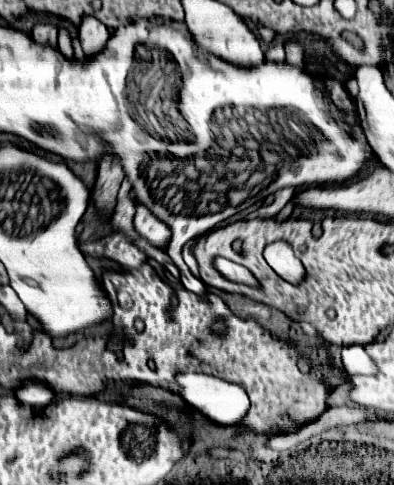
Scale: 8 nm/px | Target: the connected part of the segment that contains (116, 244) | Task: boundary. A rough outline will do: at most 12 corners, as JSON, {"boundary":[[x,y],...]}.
{"boundary":[[120,232],[86,242],[80,250],[140,268],[146,254]]}

